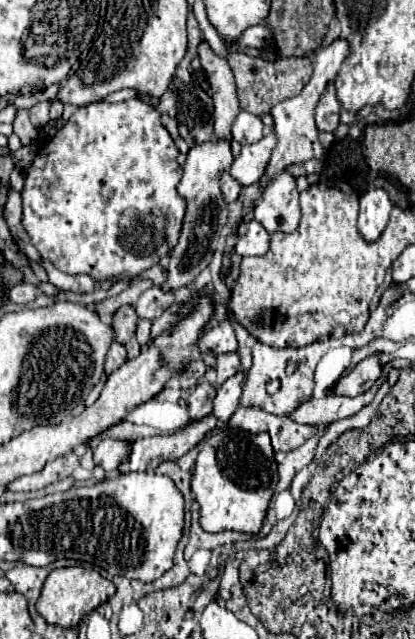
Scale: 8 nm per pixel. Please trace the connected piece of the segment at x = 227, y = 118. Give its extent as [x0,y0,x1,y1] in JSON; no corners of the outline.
[199,42,241,140]

